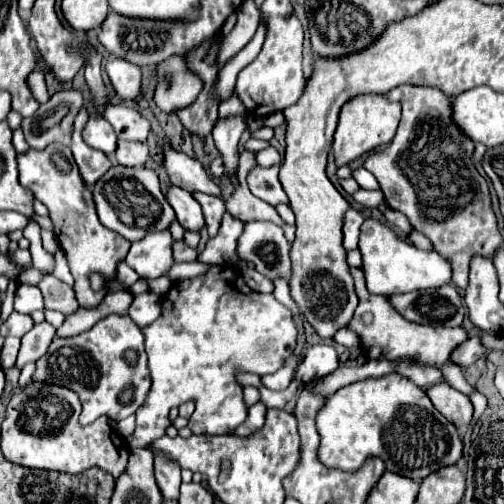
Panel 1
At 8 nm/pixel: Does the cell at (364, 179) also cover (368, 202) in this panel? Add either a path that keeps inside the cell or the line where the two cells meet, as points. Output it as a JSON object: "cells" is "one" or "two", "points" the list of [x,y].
{"cells":"two","points":[[361,189],[372,191],[380,189]]}

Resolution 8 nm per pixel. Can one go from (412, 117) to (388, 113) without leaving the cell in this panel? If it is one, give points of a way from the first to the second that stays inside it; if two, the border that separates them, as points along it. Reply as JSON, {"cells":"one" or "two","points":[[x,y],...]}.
{"cells":"two","points":[[369,153],[391,143],[391,140],[396,136],[402,114],[401,103],[387,100],[383,95]]}

